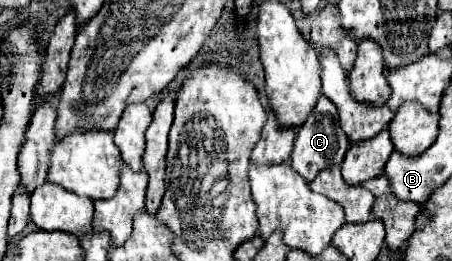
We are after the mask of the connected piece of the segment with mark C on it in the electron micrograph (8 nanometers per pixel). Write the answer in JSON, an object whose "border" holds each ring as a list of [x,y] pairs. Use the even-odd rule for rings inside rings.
{"border":[[[320,95],[314,111],[308,115],[308,119],[296,131],[296,141],[294,141],[294,151],[292,151],[290,163],[306,181],[312,181],[322,171],[322,167],[342,163],[348,147],[350,147],[350,139],[346,139],[346,133],[342,131],[342,127],[338,123],[338,111],[336,111],[334,103],[330,103],[330,99]]]}

